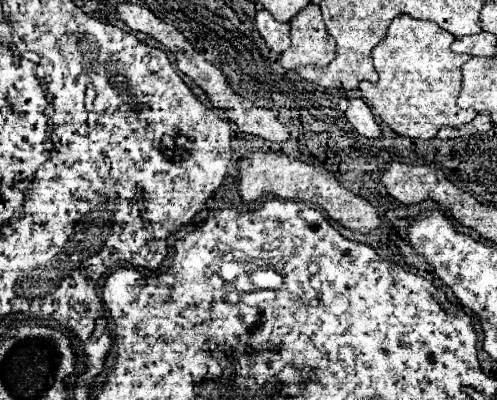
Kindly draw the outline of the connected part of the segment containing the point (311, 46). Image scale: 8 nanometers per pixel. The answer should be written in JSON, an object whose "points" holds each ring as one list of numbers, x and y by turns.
{"points":[[308,4,292,18,292,44,280,56,284,68,300,66,326,66,336,56,336,44,324,28,320,6]]}

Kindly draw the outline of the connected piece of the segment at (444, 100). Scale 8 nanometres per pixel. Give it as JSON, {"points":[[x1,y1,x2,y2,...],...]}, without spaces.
{"points":[[400,14,390,22,384,40,372,50,378,82,360,82,358,88,380,120,396,134,428,140,434,138,442,126,460,126,476,116,472,108,462,110,456,104,462,82,460,70,470,56,454,54,450,50,452,42,454,36,448,36,436,22]]}

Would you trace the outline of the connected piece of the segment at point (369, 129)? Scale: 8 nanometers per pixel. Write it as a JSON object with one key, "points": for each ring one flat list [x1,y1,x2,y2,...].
{"points":[[350,98,348,100,348,110,346,110,348,122,358,130,358,134,366,138,376,138,380,136,380,126,376,124,370,108,362,98]]}

